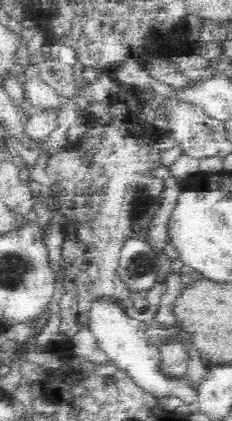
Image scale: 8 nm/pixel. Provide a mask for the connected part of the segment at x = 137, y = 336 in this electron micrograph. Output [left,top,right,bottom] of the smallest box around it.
[88,295,197,405]

